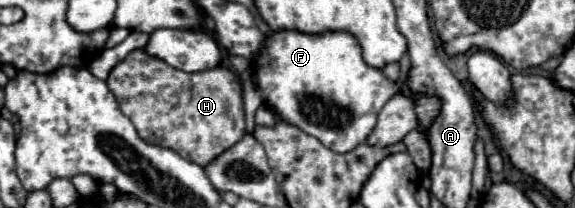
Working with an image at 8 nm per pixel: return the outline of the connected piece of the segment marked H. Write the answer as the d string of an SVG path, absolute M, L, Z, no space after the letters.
M144 49L132 51L124 61L120 61L106 79L110 91L116 95L116 101L126 117L134 123L138 135L152 145L168 147L186 157L188 161L206 167L214 161L220 153L236 145L246 135L246 121L244 121L244 105L242 105L242 85L238 77L224 65L218 65L208 71L200 73L184 73L162 59L148 55Z

